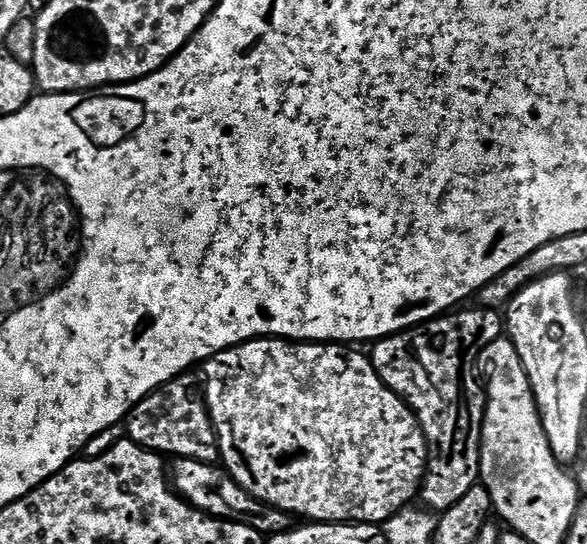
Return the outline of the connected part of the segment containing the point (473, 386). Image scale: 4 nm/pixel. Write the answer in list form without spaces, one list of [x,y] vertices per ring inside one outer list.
[[[473,306],[469,312],[456,310],[445,314],[415,330],[388,336],[371,345],[370,359],[378,378],[394,394],[404,399],[420,423],[420,429],[428,443],[428,471],[424,473],[424,483],[418,493],[425,509],[439,514],[450,510],[468,491],[477,487],[480,480],[480,439],[484,425],[486,388],[478,375],[478,365],[482,350],[490,342],[501,339],[506,324],[499,311]]]

